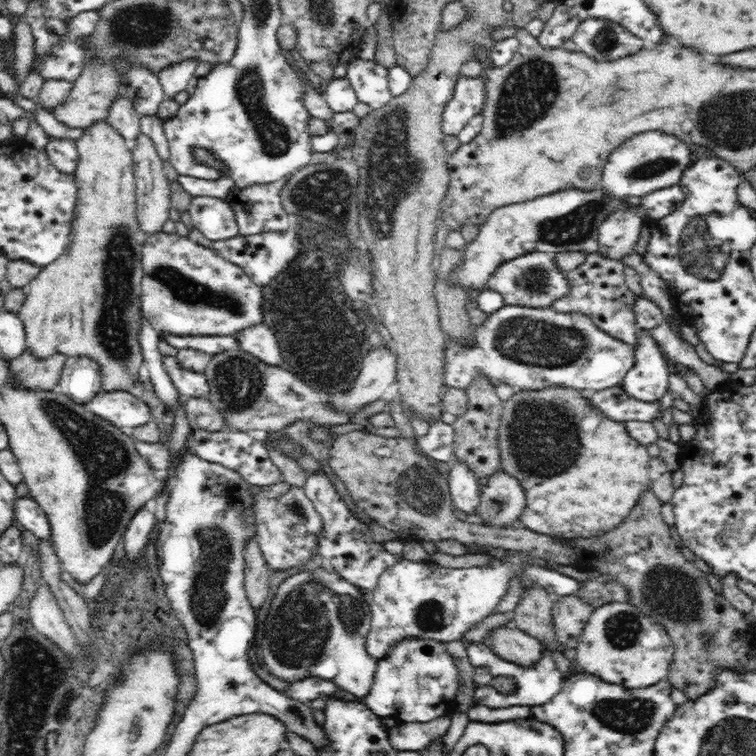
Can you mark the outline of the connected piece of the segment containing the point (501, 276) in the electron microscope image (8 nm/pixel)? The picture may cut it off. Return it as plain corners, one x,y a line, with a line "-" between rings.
531,252
503,262
488,279
484,289
498,292
506,305
524,307
553,307
556,300
568,296
570,285
551,253

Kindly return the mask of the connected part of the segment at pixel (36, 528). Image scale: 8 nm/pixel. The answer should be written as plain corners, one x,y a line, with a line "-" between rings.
31,497
14,498
14,518
39,540
51,540
51,528
46,513

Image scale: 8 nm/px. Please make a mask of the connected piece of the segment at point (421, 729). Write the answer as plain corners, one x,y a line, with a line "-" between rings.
452,715
424,723
399,723
388,728
389,741
397,751
419,751
444,736
451,721

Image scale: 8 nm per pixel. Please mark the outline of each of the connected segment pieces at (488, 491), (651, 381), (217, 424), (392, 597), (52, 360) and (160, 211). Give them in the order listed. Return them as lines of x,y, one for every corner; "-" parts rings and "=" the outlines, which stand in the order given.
504,469
479,480
481,495
479,498
478,515
481,519
477,524
508,527
516,522
524,512
526,500
520,481
508,475
=
646,329
637,330
637,342
635,344
635,365
628,371
627,377
624,378
622,388
634,398
652,402
654,400
660,400
666,392
668,392
668,376
670,376
670,370
668,370
667,357
663,351
658,347
654,337
648,333
=
188,397
185,414
189,425
194,430
210,432
230,430
230,426
225,423
225,416
213,407
206,397
=
511,550
507,557
501,557
488,568
438,568
433,562
413,562
400,559
393,567
382,572
372,592
367,593
371,610
371,629
366,638
366,649
377,661
383,661
400,642
416,638
434,639
442,644
456,642
474,624
486,616
498,612
499,602
507,596
511,578
532,566
532,556
527,550
=
26,350
10,362
16,388
47,391
57,389
66,359
65,355
56,353
40,360
=
143,133
138,134
131,143
133,153
133,168
135,171
135,184
137,187
137,214
140,222
140,231
146,236
160,233
166,223
171,206
170,182
165,174
164,162
158,158
152,139

